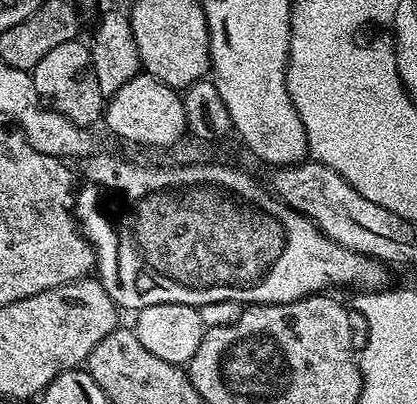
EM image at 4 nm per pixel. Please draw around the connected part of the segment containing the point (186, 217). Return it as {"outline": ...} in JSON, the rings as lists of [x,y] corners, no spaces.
{"outline":[[[95,151],[82,162],[82,184],[78,186],[73,198],[73,212],[81,226],[84,237],[90,241],[96,253],[97,279],[109,291],[120,310],[138,311],[154,304],[187,304],[200,306],[205,303],[234,303],[240,301],[240,306],[252,305],[284,305],[300,301],[303,297],[319,295],[326,285],[348,285],[354,291],[378,291],[388,284],[388,266],[366,257],[357,251],[341,247],[333,239],[325,236],[305,215],[290,209],[284,201],[280,201],[270,188],[258,185],[247,173],[234,169],[231,165],[175,165],[172,169],[162,169],[159,165],[138,165],[135,161],[126,161],[115,153],[99,153]]]}

